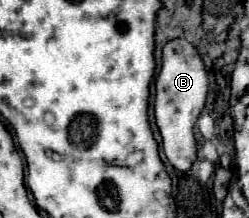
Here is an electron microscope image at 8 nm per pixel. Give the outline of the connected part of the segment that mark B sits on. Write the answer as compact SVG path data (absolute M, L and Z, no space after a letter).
M183 38L169 41L163 47L163 61L155 79L155 123L163 137L163 151L169 163L179 171L189 171L195 161L193 125L205 107L209 74L197 49Z

